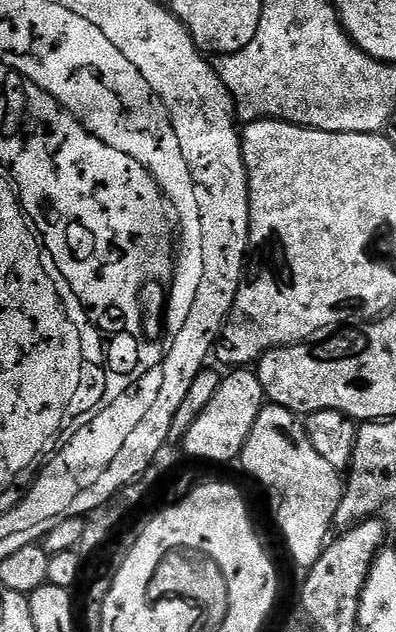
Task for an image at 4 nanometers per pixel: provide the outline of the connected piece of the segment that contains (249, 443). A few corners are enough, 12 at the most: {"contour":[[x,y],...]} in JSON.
{"contour":[[265,405],[238,460],[272,498],[301,569],[346,486],[303,422]]}

